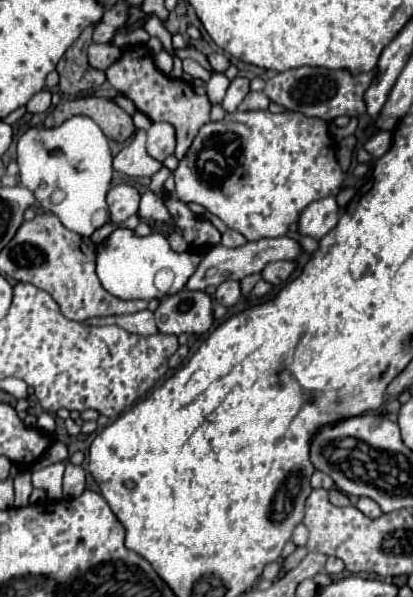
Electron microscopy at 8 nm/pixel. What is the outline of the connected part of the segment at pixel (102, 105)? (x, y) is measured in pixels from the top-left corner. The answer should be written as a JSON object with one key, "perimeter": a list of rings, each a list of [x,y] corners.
{"perimeter":[[[81,97],[73,101],[65,101],[49,111],[45,117],[45,127],[57,127],[69,117],[75,115],[87,115],[91,117],[101,131],[105,133],[107,139],[113,141],[127,141],[135,133],[135,125],[131,121],[131,115],[127,115],[121,107],[117,107],[113,101],[105,97]]]}

